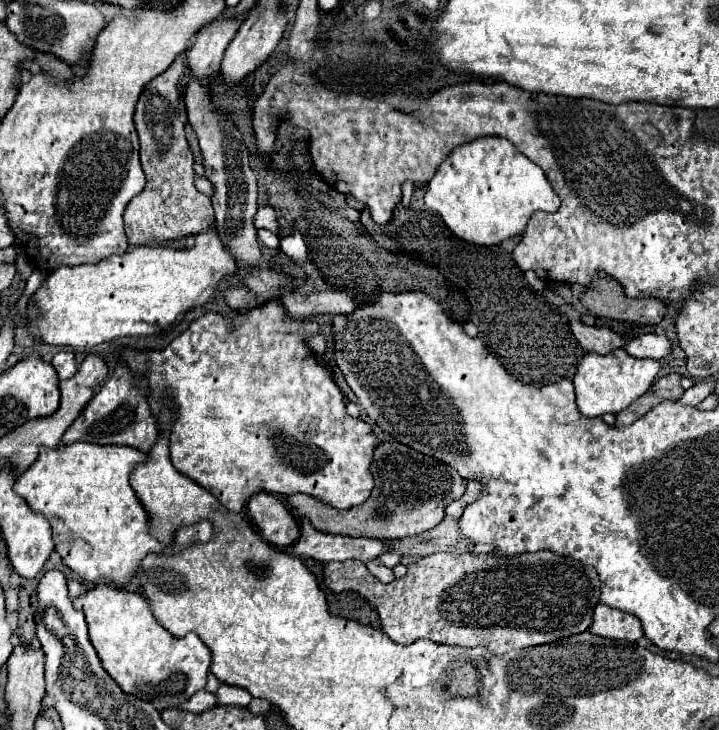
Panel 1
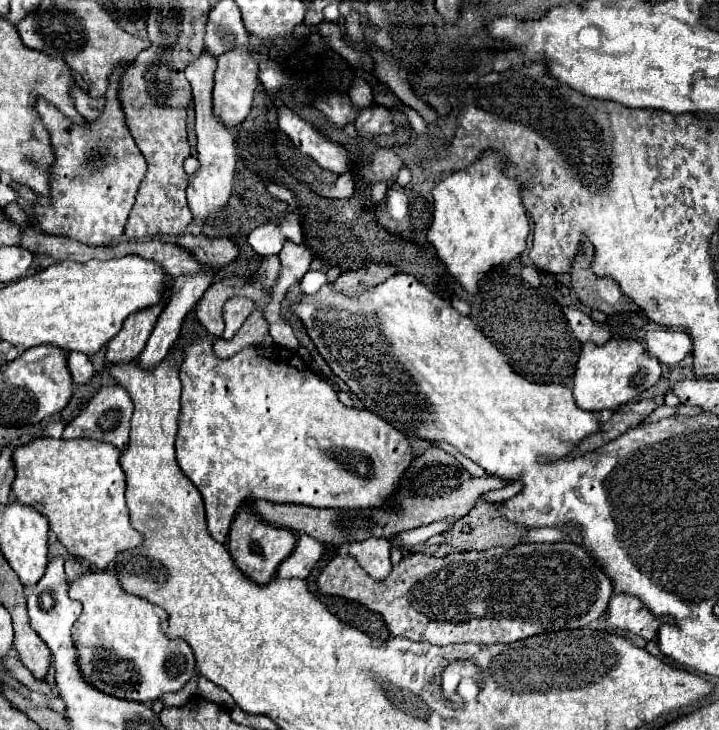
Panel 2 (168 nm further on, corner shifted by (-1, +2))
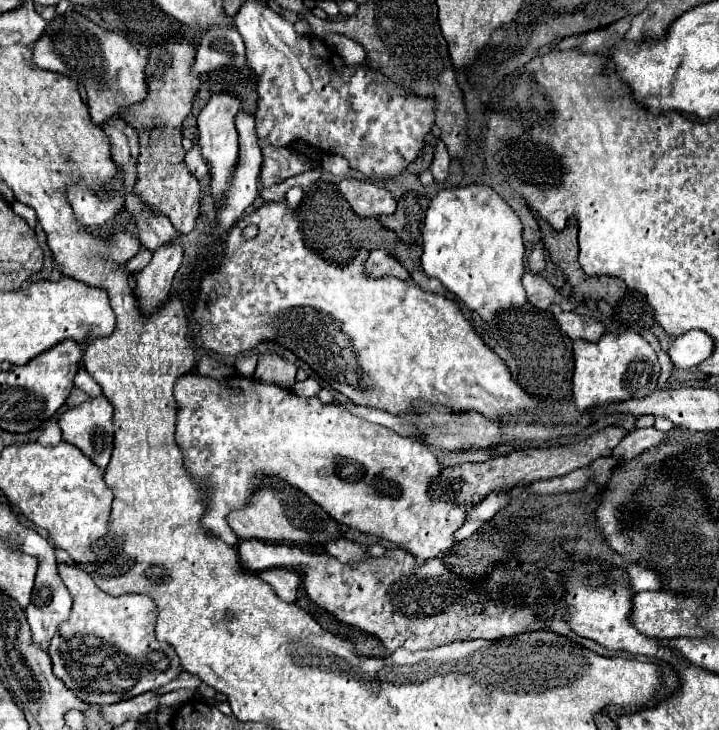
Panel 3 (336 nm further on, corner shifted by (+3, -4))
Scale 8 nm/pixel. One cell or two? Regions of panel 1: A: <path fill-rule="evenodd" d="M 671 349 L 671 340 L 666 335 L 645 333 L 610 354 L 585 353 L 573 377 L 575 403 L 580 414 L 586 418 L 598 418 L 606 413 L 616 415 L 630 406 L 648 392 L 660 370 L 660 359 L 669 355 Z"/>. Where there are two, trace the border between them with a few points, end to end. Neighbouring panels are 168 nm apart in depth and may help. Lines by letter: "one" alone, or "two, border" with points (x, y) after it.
A: two, border (622, 350), (634, 357), (650, 358), (658, 361)

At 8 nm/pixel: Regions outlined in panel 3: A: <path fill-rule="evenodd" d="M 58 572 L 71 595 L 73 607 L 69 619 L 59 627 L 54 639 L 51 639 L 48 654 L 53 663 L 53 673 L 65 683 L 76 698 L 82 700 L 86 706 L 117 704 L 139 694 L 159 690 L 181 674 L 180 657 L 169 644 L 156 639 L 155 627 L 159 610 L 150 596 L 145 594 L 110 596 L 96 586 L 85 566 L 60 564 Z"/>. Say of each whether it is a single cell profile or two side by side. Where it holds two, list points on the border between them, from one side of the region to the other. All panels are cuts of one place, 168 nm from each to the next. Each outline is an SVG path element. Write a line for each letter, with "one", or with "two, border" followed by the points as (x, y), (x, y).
A: one

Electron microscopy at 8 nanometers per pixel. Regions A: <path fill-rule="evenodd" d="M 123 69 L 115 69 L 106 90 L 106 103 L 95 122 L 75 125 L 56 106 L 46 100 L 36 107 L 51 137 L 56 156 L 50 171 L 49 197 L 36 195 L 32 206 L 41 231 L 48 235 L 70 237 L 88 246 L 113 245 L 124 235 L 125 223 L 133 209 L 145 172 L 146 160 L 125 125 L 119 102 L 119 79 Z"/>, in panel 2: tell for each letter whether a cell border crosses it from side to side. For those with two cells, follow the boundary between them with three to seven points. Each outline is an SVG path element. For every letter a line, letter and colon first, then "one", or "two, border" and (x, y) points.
A: one

